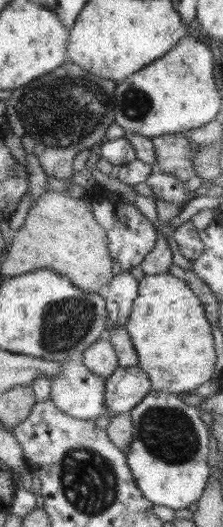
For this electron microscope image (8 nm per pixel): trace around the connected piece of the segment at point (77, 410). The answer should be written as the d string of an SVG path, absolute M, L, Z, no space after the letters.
M82 359L63 362L61 372L51 380L49 399L64 413L83 420L107 415L104 405L106 378L92 373Z

